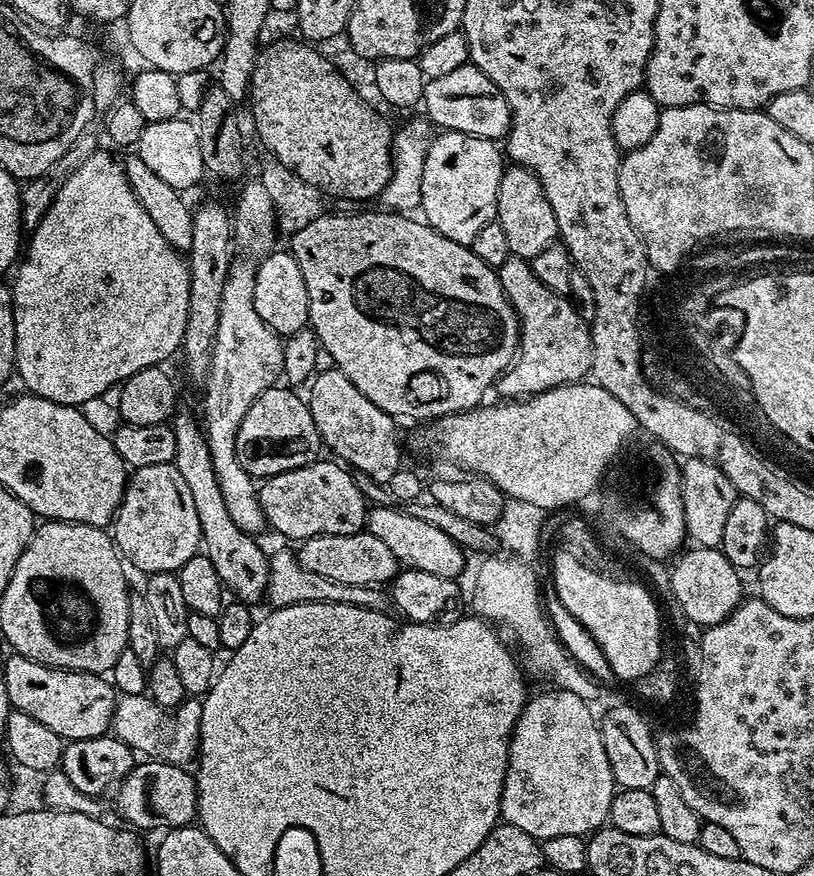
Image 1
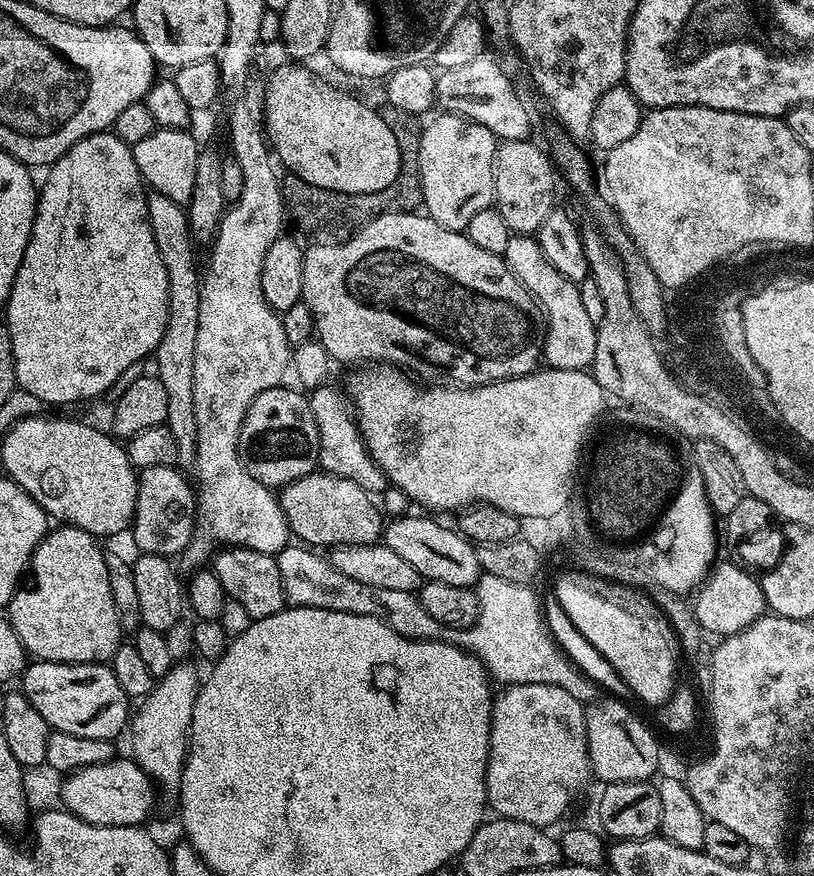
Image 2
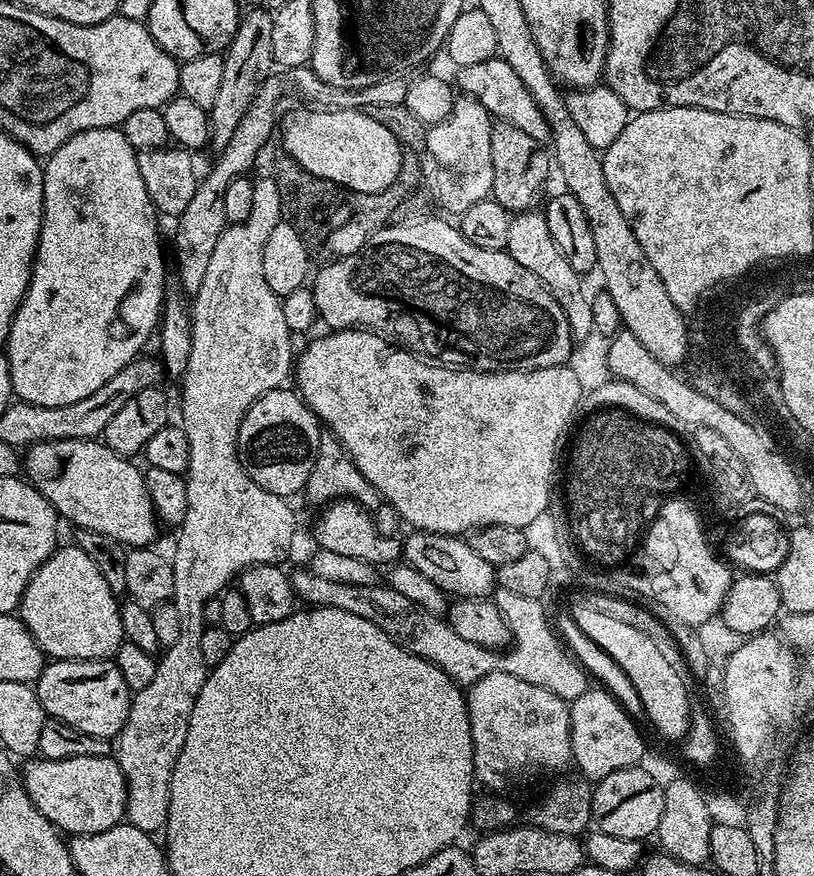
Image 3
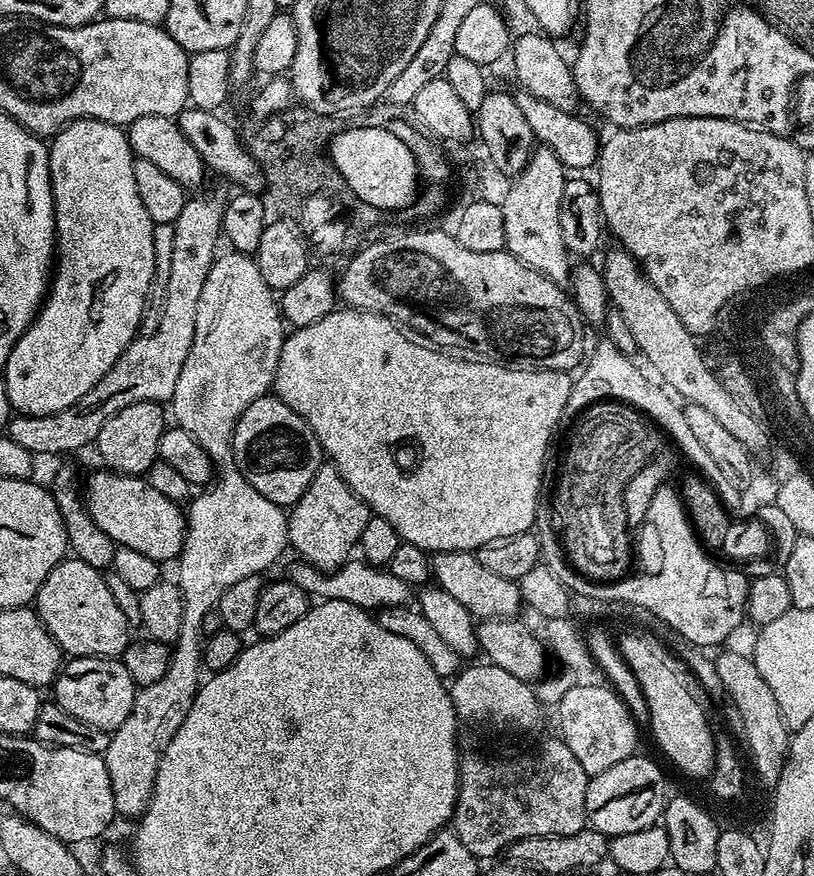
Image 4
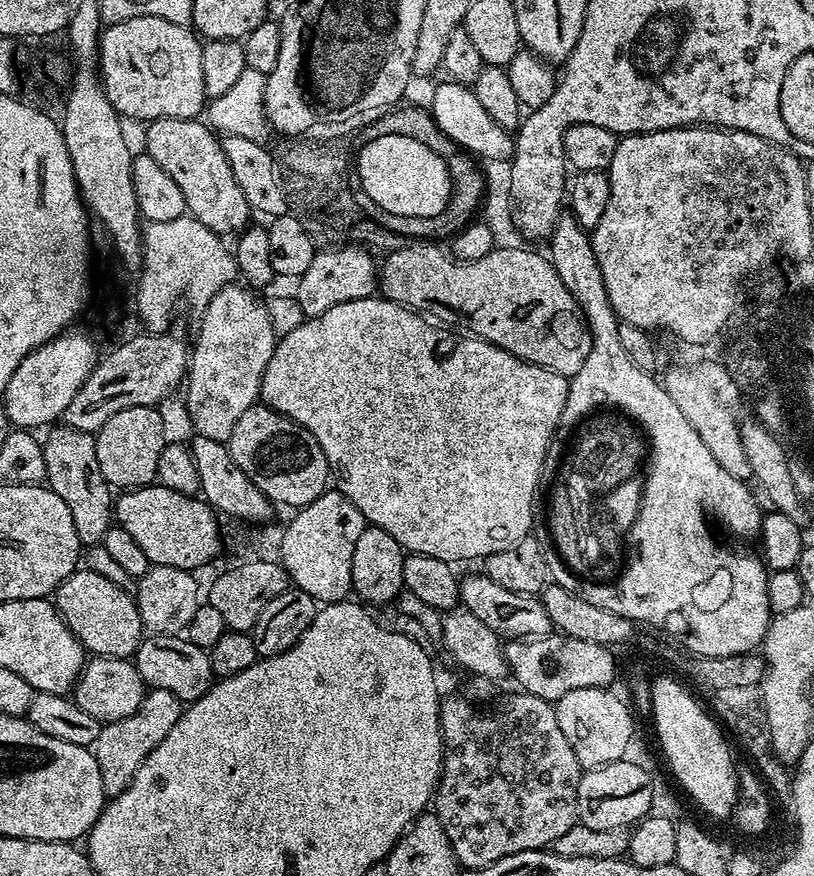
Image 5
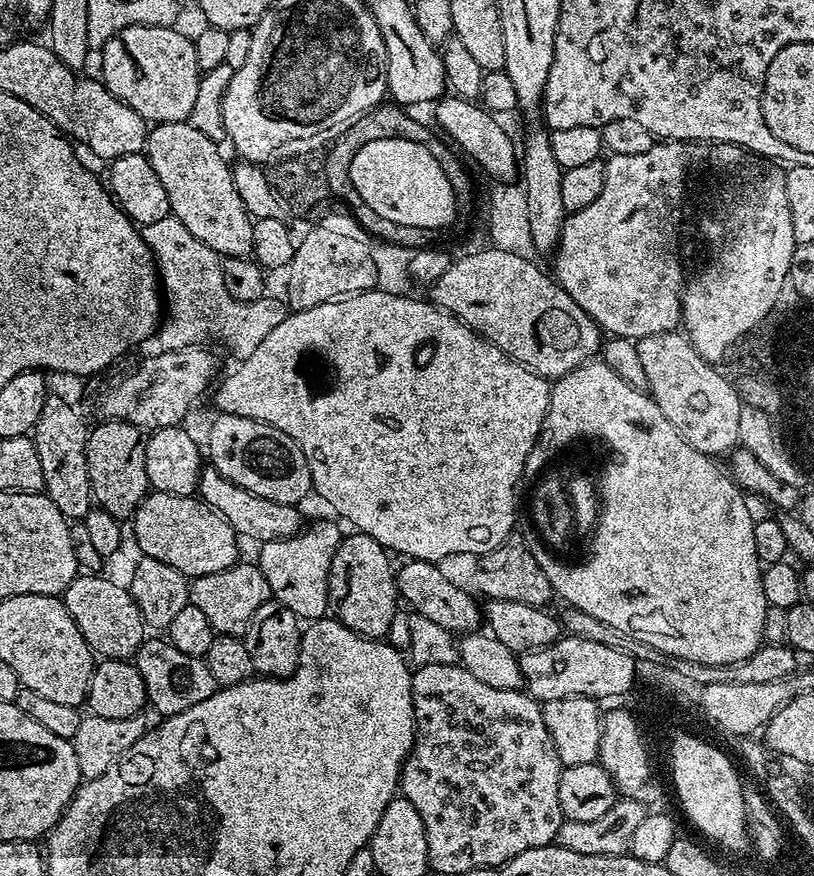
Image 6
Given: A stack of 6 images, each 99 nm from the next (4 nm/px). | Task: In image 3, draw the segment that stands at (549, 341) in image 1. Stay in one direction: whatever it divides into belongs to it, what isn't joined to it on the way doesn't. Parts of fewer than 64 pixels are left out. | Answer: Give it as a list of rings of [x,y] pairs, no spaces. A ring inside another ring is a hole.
[[[529,210],[513,215],[510,222],[510,234],[506,238],[506,251],[509,256],[518,262],[518,266],[526,266],[530,274],[538,277],[550,290],[550,294],[562,306],[566,318],[570,324],[570,330],[577,341],[586,338],[594,329],[594,314],[590,314],[592,301],[589,293],[584,293],[584,284],[581,273],[566,262],[562,250],[554,246],[554,238],[550,238],[550,226],[546,226],[546,218],[543,211]]]

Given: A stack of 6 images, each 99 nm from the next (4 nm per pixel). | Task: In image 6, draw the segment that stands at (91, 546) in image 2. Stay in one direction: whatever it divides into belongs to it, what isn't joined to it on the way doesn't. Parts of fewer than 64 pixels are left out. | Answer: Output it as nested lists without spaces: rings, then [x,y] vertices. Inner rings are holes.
[[[80,574],[63,592],[62,599],[68,613],[82,630],[88,647],[100,658],[132,658],[140,651],[146,639],[146,621],[140,607],[136,605],[131,591],[112,580],[100,576],[104,574]]]

